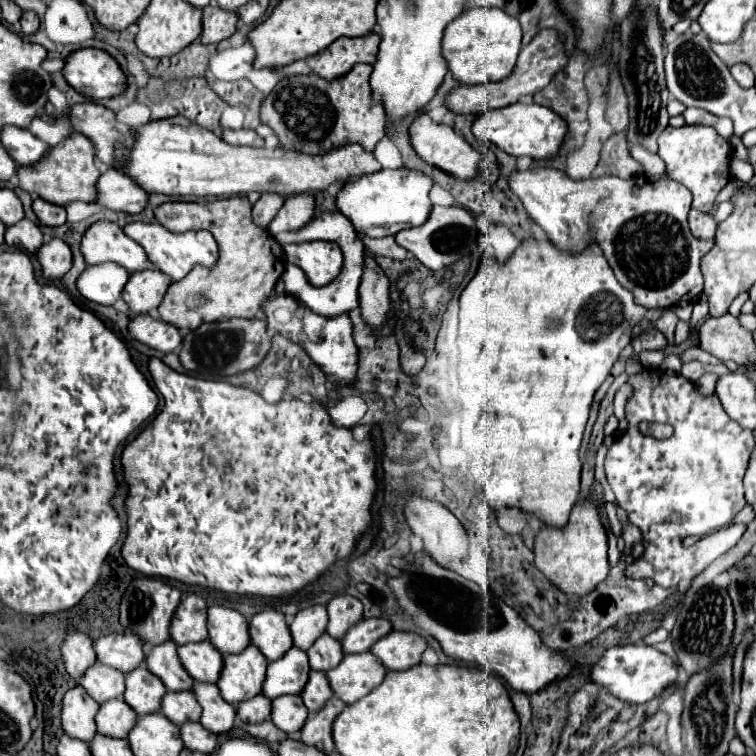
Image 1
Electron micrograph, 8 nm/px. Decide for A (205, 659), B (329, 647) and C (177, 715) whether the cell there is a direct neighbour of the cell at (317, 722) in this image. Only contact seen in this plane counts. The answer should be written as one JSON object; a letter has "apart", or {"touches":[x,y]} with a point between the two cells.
{"A":"apart","B":"apart","C":"apart"}

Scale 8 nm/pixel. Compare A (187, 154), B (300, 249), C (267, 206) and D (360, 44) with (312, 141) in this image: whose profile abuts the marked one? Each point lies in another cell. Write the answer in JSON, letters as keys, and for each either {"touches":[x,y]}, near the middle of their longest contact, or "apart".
{"A":{"touches":[328,152]},"B":"apart","C":"apart","D":{"touches":[325,79]}}

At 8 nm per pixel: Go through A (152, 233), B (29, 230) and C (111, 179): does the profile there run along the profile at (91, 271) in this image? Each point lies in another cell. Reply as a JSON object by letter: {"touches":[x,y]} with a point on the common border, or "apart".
{"A":"apart","B":"apart","C":"apart"}

